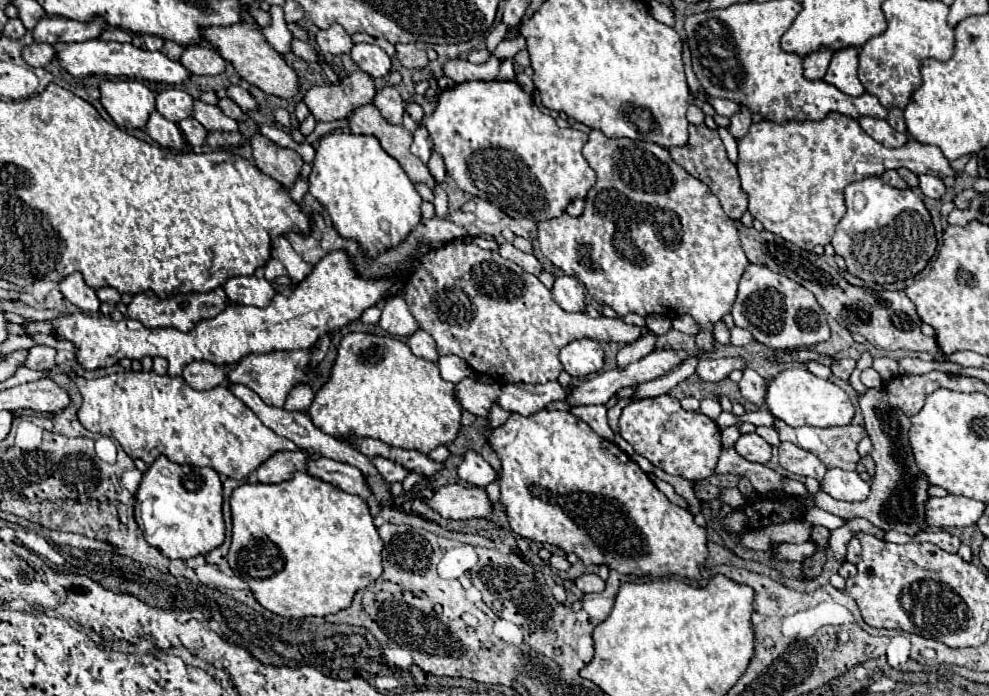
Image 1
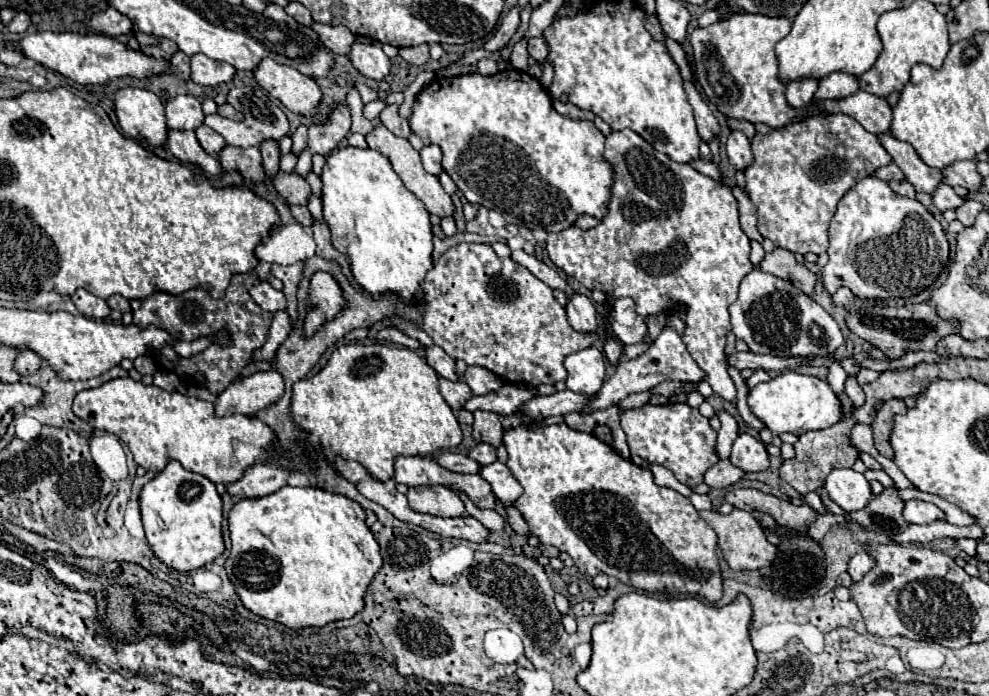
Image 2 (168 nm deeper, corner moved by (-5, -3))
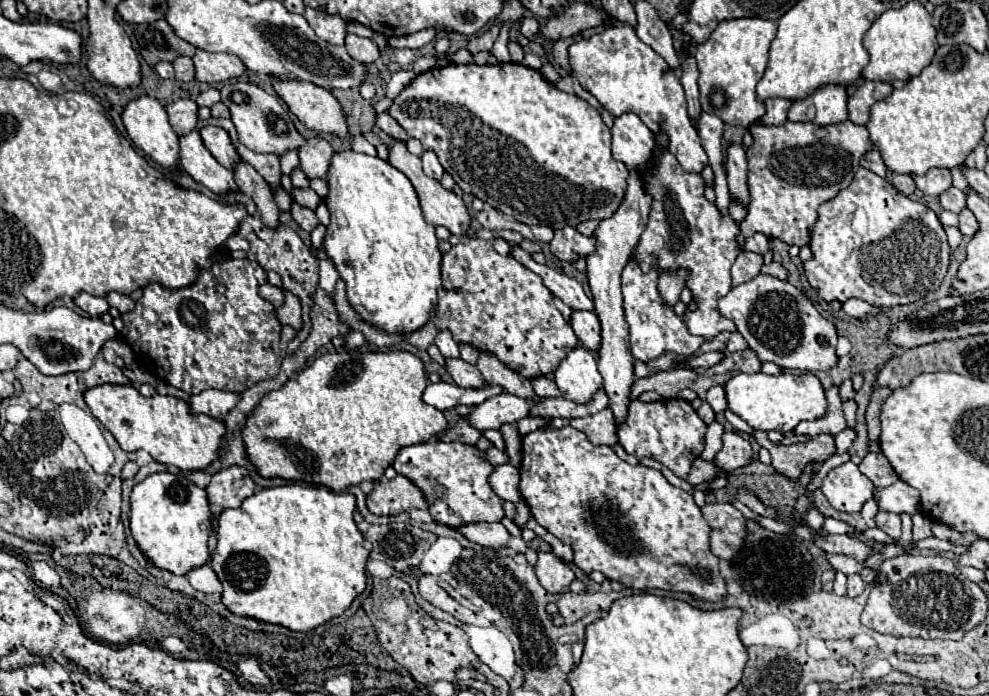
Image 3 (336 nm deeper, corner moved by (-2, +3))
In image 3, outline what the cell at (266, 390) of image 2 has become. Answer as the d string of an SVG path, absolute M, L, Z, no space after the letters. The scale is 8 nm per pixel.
M202 390L196 396L190 396L188 404L192 414L206 414L210 418L222 420L224 414L228 414L228 410L232 410L238 402L240 394L232 394L232 392L222 392L222 390Z

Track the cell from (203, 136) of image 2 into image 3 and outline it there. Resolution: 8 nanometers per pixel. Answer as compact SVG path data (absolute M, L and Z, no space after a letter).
M206 124L202 130L200 130L200 136L202 136L202 142L204 146L210 150L210 154L228 170L234 170L236 168L236 162L242 162L242 158L238 156L234 144L228 140L228 132L220 126L212 126L212 124Z

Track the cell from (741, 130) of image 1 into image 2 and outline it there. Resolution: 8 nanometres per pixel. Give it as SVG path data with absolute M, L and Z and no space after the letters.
M733 130L729 134L729 140L727 140L727 156L729 156L729 162L737 170L745 170L751 164L751 160L753 160L751 142L749 142L749 138L741 130Z

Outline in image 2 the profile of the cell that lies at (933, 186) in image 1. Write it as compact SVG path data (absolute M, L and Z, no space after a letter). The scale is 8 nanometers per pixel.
M939 184L939 188L935 188L935 192L933 192L933 204L935 204L941 212L945 212L945 210L949 210L949 208L959 208L963 202L965 202L965 200L963 200L961 196L957 196L957 194L953 192L953 188L947 186L947 184Z

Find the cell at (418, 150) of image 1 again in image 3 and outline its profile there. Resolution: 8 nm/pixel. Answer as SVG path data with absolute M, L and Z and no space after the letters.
M424 152L424 156L422 156L422 164L424 164L424 172L426 172L426 176L430 176L430 178L434 178L434 180L442 180L442 174L444 174L444 168L442 168L442 164L438 162L438 158L436 158L436 154L434 152Z

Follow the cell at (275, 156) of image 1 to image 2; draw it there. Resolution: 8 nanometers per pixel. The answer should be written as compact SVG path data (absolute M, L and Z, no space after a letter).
M277 172L273 176L273 186L275 190L289 202L289 204L307 204L307 198L311 194L311 188L303 176L297 172Z

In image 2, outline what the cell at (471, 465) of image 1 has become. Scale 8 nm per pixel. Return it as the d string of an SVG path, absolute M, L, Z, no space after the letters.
M499 460L493 462L493 464L489 464L489 466L481 466L479 474L491 484L493 494L505 506L513 504L519 498L519 494L523 492L521 484L513 478L513 474L509 472L509 468L503 462L499 462Z

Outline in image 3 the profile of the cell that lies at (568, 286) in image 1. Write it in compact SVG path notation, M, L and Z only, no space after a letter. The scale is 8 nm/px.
M572 312L570 326L578 340L584 344L584 348L596 352L600 348L602 336L600 336L600 322L594 312Z

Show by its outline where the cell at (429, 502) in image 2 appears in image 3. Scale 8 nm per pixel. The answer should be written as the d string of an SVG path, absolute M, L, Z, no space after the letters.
M396 476L394 480L376 480L372 492L366 494L366 506L376 516L394 516L410 508L428 508L428 502L406 476Z

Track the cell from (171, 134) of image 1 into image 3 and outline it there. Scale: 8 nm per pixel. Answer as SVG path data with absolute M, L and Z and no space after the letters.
M194 130L186 136L180 136L180 166L210 192L222 196L226 192L236 192L232 170L226 170L202 144L200 134Z

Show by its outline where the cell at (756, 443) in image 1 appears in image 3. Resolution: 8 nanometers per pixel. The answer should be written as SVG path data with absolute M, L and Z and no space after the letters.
M724 432L722 434L722 450L716 454L714 462L726 472L746 466L752 460L750 442L744 440L738 432Z

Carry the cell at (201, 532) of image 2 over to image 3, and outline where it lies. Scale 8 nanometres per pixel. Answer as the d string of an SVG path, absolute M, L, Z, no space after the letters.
M150 474L144 482L134 486L130 508L132 538L146 560L156 568L184 576L188 570L204 566L210 560L208 536L212 532L212 524L208 520L210 506L206 492L184 474Z

